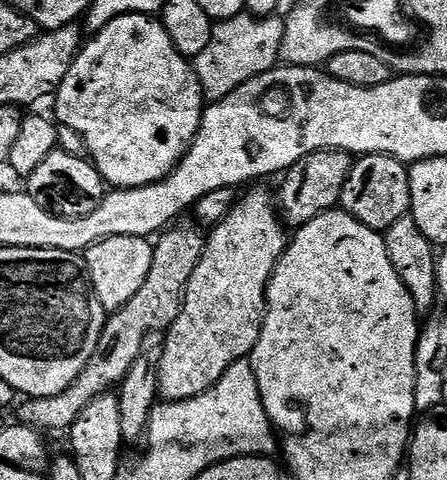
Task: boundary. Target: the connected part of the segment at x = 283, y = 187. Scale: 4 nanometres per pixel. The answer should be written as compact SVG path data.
M331 148L321 152L311 152L302 158L288 171L283 173L278 192L278 208L282 213L282 220L289 229L295 230L310 222L315 216L323 212L331 212L339 205L342 186L350 174L354 163L353 153L333 152Z

